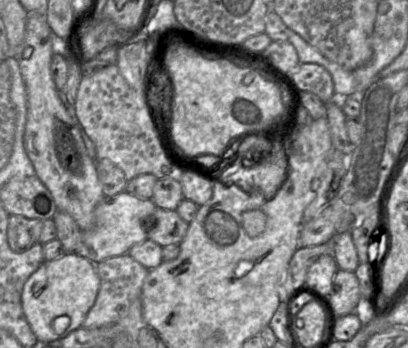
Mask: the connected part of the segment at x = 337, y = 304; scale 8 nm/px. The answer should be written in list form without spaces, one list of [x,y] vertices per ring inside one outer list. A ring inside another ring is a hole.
[[[338,269],[328,296],[334,315],[338,318],[353,312],[361,312],[360,285],[354,272]]]

